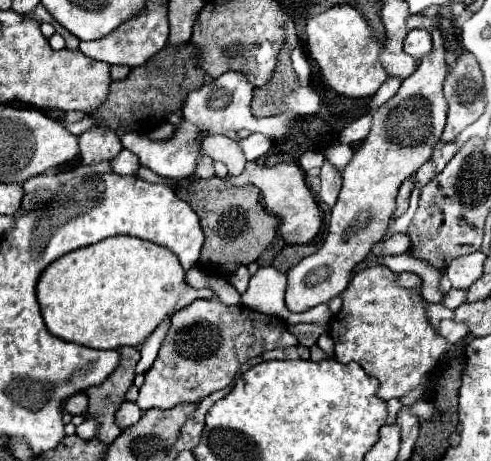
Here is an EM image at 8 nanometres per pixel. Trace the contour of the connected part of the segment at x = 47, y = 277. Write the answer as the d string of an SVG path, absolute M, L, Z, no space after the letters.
M128 235L108 237L84 249L66 253L62 259L54 261L46 273L42 273L36 293L48 331L64 341L74 341L92 349L118 349L124 345L136 347L144 343L144 339L174 311L188 307L196 299L214 297L210 289L194 289L186 283L186 271L170 249Z

